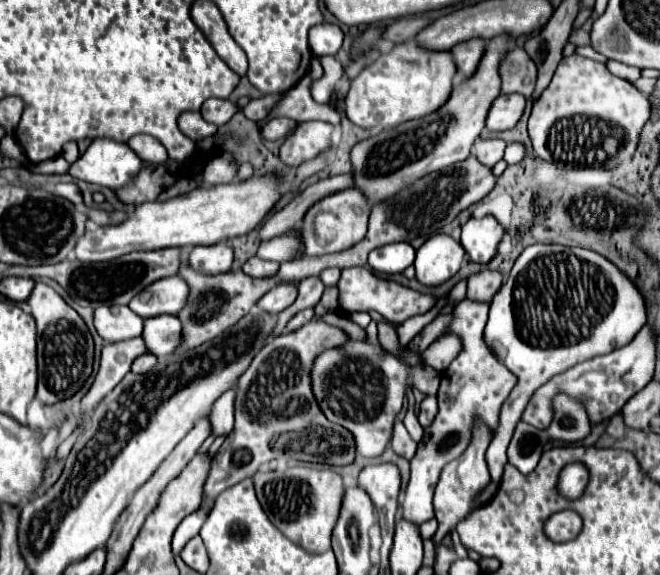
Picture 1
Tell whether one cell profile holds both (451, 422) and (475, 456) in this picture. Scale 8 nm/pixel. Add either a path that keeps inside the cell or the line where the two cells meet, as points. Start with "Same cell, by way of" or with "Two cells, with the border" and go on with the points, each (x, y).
Two cells, with the border (454, 460), (460, 458), (465, 453), (465, 450), (468, 450), (468, 447), (470, 447), (473, 430), (477, 424)

